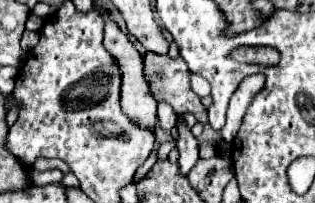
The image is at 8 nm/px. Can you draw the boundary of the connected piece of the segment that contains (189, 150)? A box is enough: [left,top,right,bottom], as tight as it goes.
[176,123,200,175]

